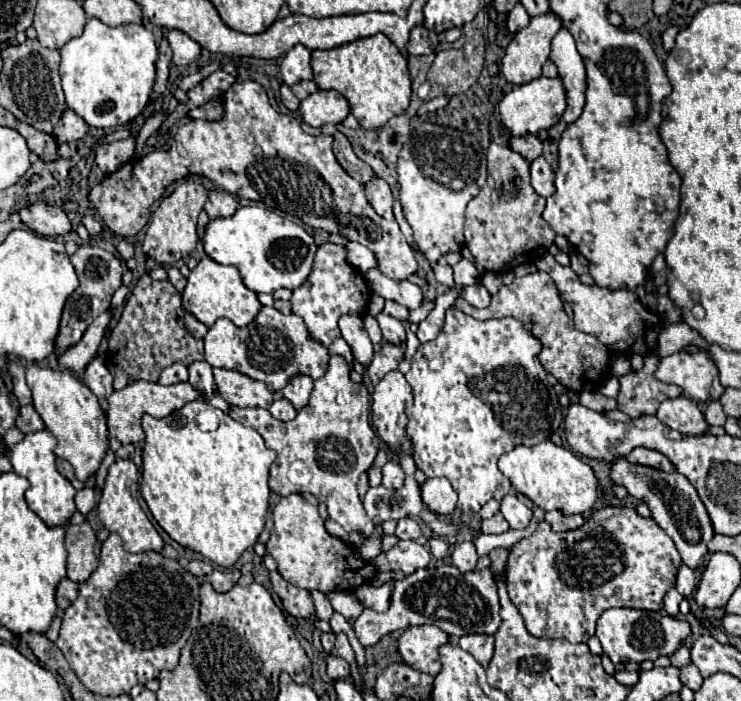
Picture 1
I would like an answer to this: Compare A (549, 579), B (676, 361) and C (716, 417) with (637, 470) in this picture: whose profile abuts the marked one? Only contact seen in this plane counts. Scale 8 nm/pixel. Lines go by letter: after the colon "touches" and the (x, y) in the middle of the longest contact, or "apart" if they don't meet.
A: touches (668, 535)
B: apart
C: apart

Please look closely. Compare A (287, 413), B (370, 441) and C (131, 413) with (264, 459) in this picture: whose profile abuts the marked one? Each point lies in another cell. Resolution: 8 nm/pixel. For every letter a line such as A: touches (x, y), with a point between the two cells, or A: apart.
A: apart
B: touches (264, 443)
C: touches (162, 416)

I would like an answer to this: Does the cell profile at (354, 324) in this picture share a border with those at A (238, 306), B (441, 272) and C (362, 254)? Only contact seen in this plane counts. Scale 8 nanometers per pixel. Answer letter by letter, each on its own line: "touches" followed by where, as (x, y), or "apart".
A: apart
B: apart
C: apart

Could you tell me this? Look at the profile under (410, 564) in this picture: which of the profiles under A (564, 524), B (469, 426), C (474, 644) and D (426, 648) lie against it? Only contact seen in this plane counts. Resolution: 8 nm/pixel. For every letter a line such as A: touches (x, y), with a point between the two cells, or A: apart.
A: apart
B: apart
C: apart
D: apart

